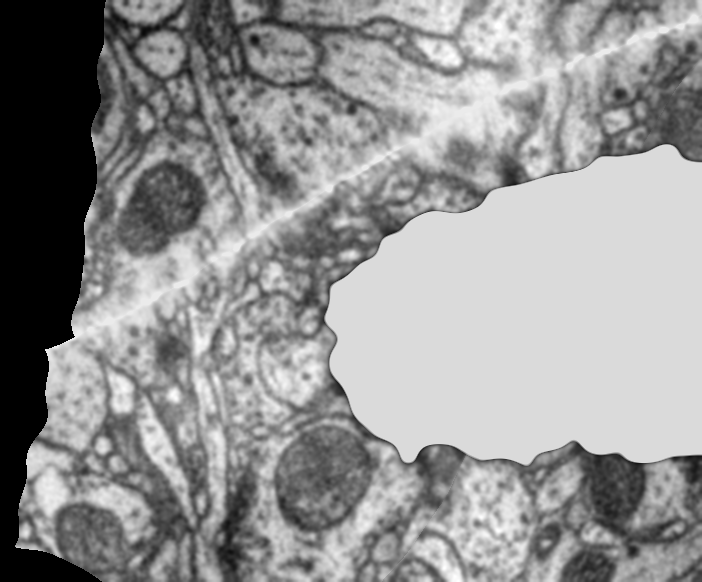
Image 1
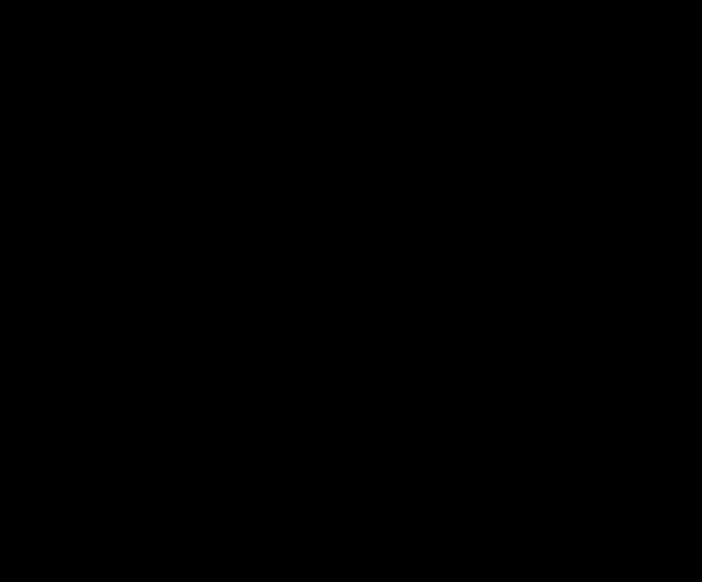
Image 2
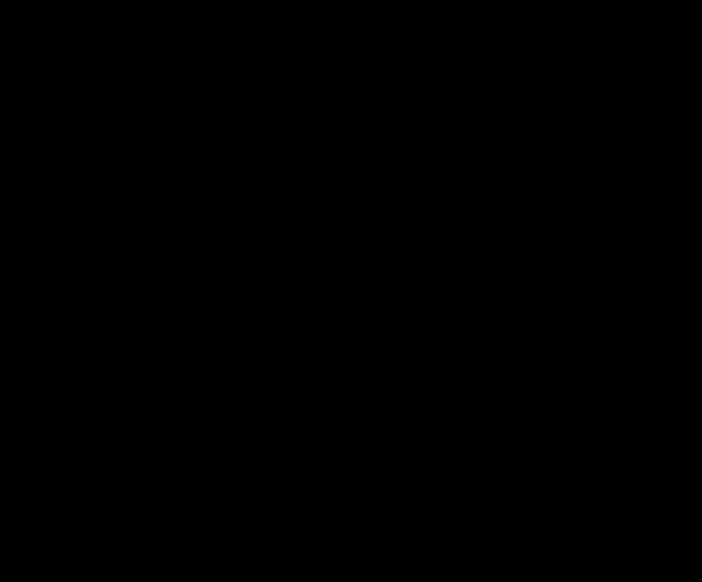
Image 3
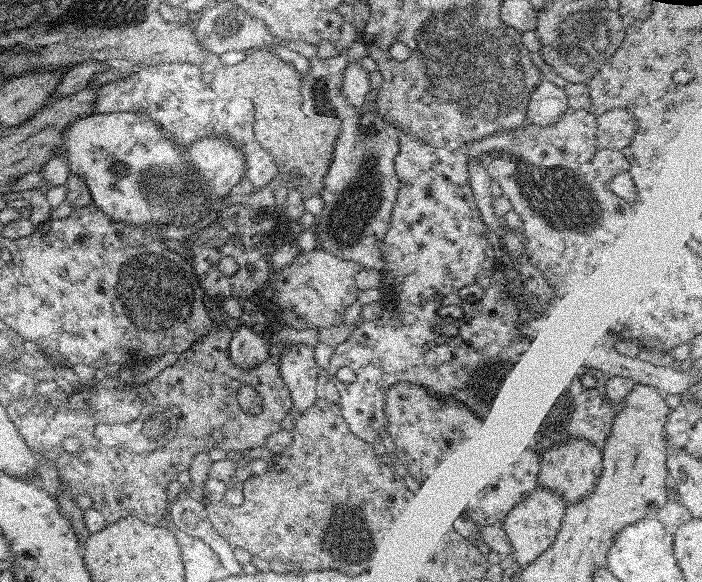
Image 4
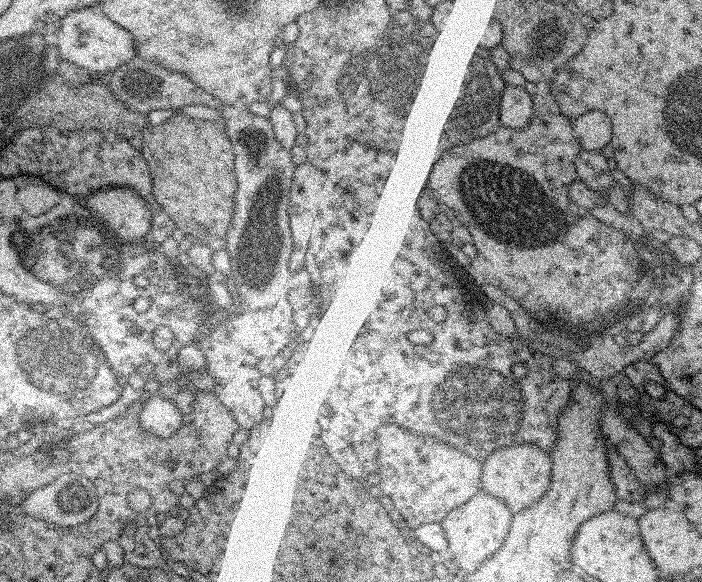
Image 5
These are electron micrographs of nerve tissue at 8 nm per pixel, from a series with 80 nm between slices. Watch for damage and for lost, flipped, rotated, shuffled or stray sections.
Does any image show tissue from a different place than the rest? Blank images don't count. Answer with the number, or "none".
none

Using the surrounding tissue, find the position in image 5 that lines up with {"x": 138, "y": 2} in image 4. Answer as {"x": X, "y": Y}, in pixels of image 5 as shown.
{"x": 37, "y": 65}

